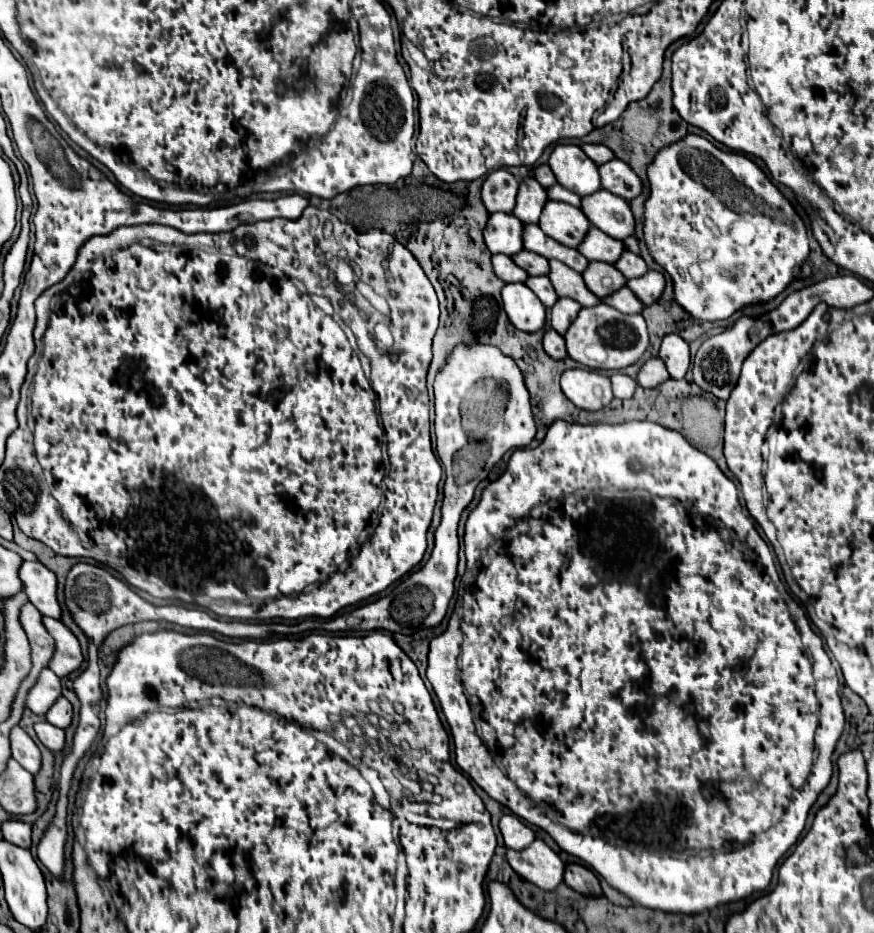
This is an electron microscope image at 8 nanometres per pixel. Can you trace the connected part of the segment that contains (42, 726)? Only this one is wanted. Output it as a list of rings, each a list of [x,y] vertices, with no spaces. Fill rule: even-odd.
[[[37,722],[35,724],[35,734],[41,740],[43,746],[47,746],[51,752],[59,752],[65,742],[65,734],[61,728],[49,724],[49,722]]]

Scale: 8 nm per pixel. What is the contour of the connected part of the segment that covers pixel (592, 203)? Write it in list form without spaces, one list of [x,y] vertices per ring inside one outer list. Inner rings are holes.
[[[597,190],[589,196],[583,196],[581,210],[593,226],[597,226],[615,240],[623,242],[635,232],[635,220],[627,200],[621,200],[611,192]]]

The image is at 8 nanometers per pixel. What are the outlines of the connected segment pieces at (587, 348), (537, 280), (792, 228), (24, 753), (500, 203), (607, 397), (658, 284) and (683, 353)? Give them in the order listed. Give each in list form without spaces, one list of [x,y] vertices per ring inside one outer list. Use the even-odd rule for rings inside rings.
[[[597,304],[593,308],[581,308],[579,316],[573,320],[565,332],[567,356],[579,364],[599,370],[621,370],[637,362],[649,346],[647,324],[641,314],[621,314],[607,304]]]
[[[529,276],[525,286],[529,286],[535,292],[535,296],[543,302],[545,308],[551,308],[557,302],[557,294],[553,292],[553,286],[547,276]]]
[[[687,134],[685,138],[681,138],[679,142],[675,144],[669,144],[669,146],[663,146],[653,162],[647,166],[647,180],[649,180],[649,198],[645,200],[645,222],[643,222],[643,236],[645,236],[645,244],[647,244],[647,250],[651,254],[651,258],[663,268],[667,270],[667,274],[671,276],[673,280],[673,300],[675,304],[679,304],[685,312],[691,314],[691,318],[695,320],[703,320],[703,322],[715,322],[715,320],[725,320],[729,318],[731,314],[735,314],[737,310],[743,310],[747,306],[753,306],[753,304],[765,304],[769,300],[773,300],[777,294],[781,294],[793,280],[793,270],[795,268],[801,268],[803,262],[809,258],[809,232],[807,232],[807,226],[805,222],[801,222],[799,214],[795,212],[793,204],[781,194],[781,190],[771,184],[771,180],[763,174],[763,170],[751,162],[745,154],[737,154],[737,152],[723,152],[719,150],[713,142],[709,142],[707,138],[703,136],[697,136],[697,134]],[[737,220],[745,220],[745,222],[753,222],[753,226],[759,226],[757,230],[757,236],[751,244],[747,246],[741,246],[733,240],[731,236],[731,226],[737,222]]]
[[[15,726],[9,734],[9,742],[11,742],[11,756],[23,766],[27,768],[31,774],[39,772],[41,768],[41,752],[35,746],[35,742],[27,736],[27,732],[19,726]]]
[[[507,170],[491,172],[481,188],[481,200],[489,212],[511,212],[517,196],[517,180]]]
[[[565,370],[561,374],[563,394],[583,410],[601,410],[613,400],[609,378],[591,370]]]
[[[649,270],[645,276],[641,278],[633,278],[633,280],[627,280],[625,284],[645,306],[653,304],[659,300],[659,296],[663,294],[663,288],[665,288],[665,278],[661,272],[655,272],[655,270]]]
[[[667,334],[661,342],[659,358],[665,362],[669,376],[673,380],[681,380],[687,374],[687,368],[691,362],[689,344],[677,334]]]

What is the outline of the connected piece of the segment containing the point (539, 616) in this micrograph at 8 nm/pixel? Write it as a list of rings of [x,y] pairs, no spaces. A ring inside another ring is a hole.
[[[647,418],[608,422],[608,424],[571,424],[565,420],[553,422],[537,448],[513,452],[507,470],[483,490],[477,508],[471,510],[465,526],[467,570],[459,588],[463,614],[461,620],[457,614],[451,614],[447,630],[431,640],[429,668],[427,668],[427,678],[439,698],[441,710],[445,714],[445,720],[449,724],[455,742],[457,766],[465,774],[469,774],[475,784],[479,784],[493,800],[507,806],[515,816],[545,830],[559,844],[561,850],[587,862],[599,876],[607,880],[611,888],[619,890],[635,904],[653,910],[683,912],[683,914],[713,910],[719,904],[747,898],[749,894],[765,890],[769,886],[777,860],[789,850],[789,846],[795,844],[799,832],[803,832],[805,828],[809,808],[823,792],[823,788],[829,784],[833,772],[831,754],[845,726],[845,716],[839,700],[839,680],[832,659],[825,651],[821,638],[811,630],[805,610],[797,608],[797,604],[795,608],[787,610],[779,592],[785,594],[789,590],[777,574],[769,546],[755,530],[752,518],[737,498],[739,491],[735,482],[731,482],[729,476],[725,476],[719,468],[717,470],[715,468],[717,464],[707,454],[693,448],[679,432],[653,424]],[[685,504],[691,510],[695,508],[695,512],[689,512]],[[585,550],[591,550],[595,554],[605,552],[605,562],[603,558],[597,556],[593,558]],[[485,746],[491,750],[495,760]],[[495,762],[503,764],[505,772],[501,772]]]

